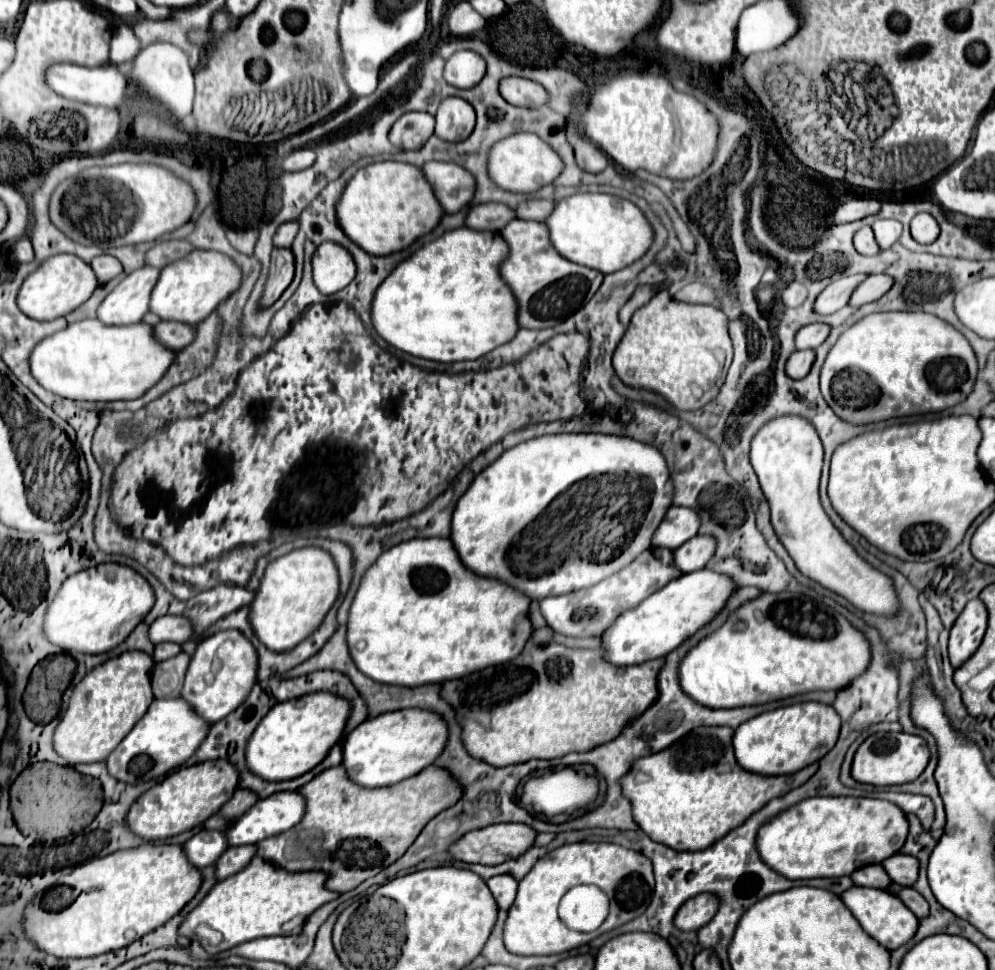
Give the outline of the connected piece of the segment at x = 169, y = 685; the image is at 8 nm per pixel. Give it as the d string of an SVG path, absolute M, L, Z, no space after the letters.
M180 652L176 658L156 662L152 668L152 690L154 698L178 698L184 682L190 656Z

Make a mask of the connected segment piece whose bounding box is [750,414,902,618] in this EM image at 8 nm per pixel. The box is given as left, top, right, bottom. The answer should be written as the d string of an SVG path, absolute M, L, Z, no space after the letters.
M788 414L768 420L752 438L750 462L758 474L760 486L772 510L772 526L794 558L798 570L844 596L852 606L884 618L894 618L902 604L890 576L868 564L836 530L818 498L818 482L822 472L822 442L816 428L800 416Z

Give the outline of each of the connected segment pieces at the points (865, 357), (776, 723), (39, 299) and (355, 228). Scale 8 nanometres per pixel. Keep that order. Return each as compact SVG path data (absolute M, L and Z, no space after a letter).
M874 312L852 324L826 356L820 390L828 406L846 422L870 424L896 416L940 412L962 402L974 386L976 356L968 340L948 322L928 312Z
M800 702L762 712L740 724L734 730L732 744L736 760L744 770L766 776L780 776L794 774L828 754L838 740L838 732L840 716L832 706L820 702Z
M56 254L46 262L42 262L32 274L28 274L18 292L18 306L26 316L34 320L54 320L66 316L68 312L84 304L96 290L96 286L98 280L90 264L86 264L74 254Z
M374 162L360 168L336 204L338 224L344 234L372 256L386 256L408 248L416 238L428 234L442 214L444 210L422 170L404 162Z

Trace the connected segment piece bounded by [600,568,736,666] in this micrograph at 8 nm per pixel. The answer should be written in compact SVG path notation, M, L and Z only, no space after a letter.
M708 568L682 574L680 578L668 582L662 590L642 600L638 606L620 614L614 624L604 630L604 634L600 636L604 658L614 666L632 666L654 658L664 658L688 636L708 624L716 616L716 612L724 608L734 588L734 582Z

